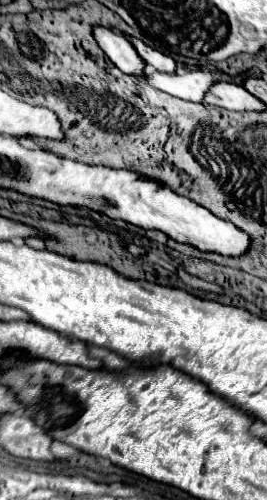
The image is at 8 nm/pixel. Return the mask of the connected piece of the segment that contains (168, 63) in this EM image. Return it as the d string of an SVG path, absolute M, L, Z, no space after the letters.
M128 37L132 41L132 45L136 47L138 55L156 71L162 71L162 73L176 73L176 61L152 47L148 47L144 41L140 39L134 39L134 37Z

